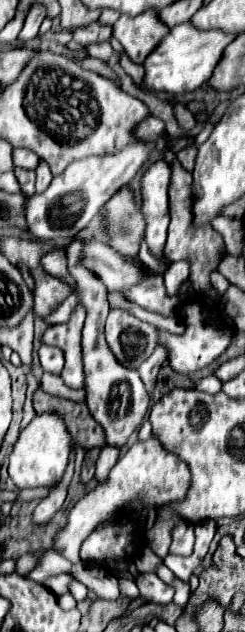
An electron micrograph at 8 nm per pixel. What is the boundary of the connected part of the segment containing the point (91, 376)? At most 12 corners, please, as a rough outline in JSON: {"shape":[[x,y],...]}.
{"shape":[[66,255],[88,309],[82,329],[86,405],[106,443],[122,449],[150,397],[104,339],[106,287]]}

